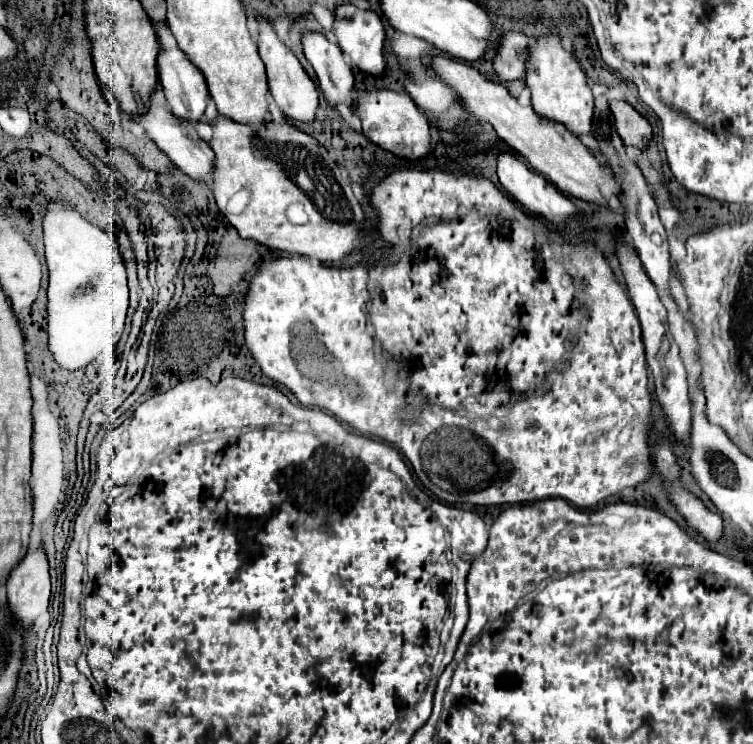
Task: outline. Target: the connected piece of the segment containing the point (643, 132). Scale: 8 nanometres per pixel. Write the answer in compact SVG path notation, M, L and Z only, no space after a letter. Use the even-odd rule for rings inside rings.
M612 102L610 110L616 120L616 130L624 146L636 146L646 150L652 140L652 128L644 116L640 116L628 102Z

